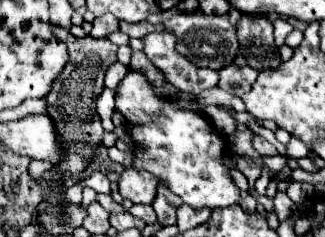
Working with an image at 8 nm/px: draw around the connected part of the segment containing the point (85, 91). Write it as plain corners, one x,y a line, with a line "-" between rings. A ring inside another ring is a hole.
53,26
52,32
59,40
68,44
68,54
70,60
60,72
60,78
52,82
52,90
48,96
44,96
48,108
46,114
56,122
56,130
60,130
60,138
64,138
64,146
68,146
68,154
64,154
64,162
58,162
58,172
64,178
84,178
86,168
94,162
98,150
105,146
102,143
105,130
102,127
101,120
96,114
96,98
104,90
104,72
110,64
116,62
116,44
112,44
108,38
76,38
71,36
70,32
64,28
-
76,134
89,134
89,140
82,142
76,138

